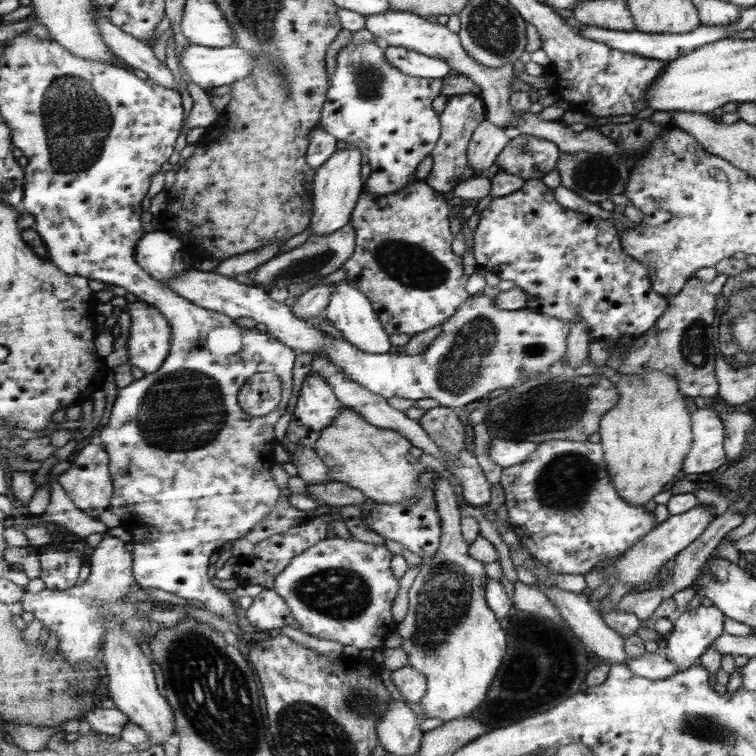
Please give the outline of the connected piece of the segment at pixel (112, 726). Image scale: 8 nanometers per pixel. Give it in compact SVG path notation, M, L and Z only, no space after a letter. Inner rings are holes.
M106 705L94 710L90 709L80 720L84 727L116 738L129 721L129 718L121 710L115 706L108 708Z

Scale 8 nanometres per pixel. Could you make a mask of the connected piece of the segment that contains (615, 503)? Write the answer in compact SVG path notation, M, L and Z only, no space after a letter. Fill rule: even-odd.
M549 440L546 442L537 443L536 450L533 450L528 460L524 463L514 465L513 467L503 467L501 474L501 485L504 489L505 506L508 511L508 524L516 531L521 539L521 544L528 548L529 554L540 561L545 567L560 574L575 574L585 575L595 568L608 563L620 555L624 555L634 542L639 541L648 535L653 530L654 526L658 524L654 519L654 514L645 509L644 504L630 504L624 497L617 492L615 485L610 482L608 472L606 472L605 464L605 449L600 443L594 443L589 440L573 441L573 440Z

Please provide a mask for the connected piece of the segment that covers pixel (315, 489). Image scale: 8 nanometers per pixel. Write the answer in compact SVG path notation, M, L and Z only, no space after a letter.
M334 481L317 485L306 484L306 488L308 488L308 494L312 499L320 500L327 506L341 507L348 506L348 504L361 506L368 499L361 490Z

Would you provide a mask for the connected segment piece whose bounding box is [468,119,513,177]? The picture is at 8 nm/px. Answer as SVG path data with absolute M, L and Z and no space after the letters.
M484 119L477 131L473 133L472 142L469 144L469 166L478 177L489 169L494 163L499 152L508 145L512 139L512 133Z

